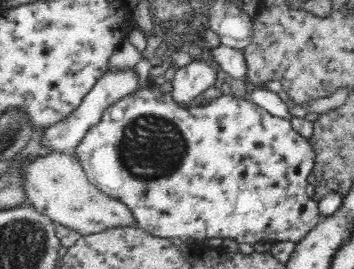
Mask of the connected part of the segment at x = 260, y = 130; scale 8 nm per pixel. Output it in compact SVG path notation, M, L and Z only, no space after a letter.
M146 84L138 88L136 92L124 95L120 100L109 104L97 123L90 125L79 143L73 148L74 155L79 158L86 176L94 186L102 192L108 193L116 199L130 205L132 214L137 221L137 226L150 233L161 237L195 238L196 240L212 238L231 238L238 243L252 244L256 242L294 241L297 243L306 236L314 226L321 221L322 214L319 211L319 203L310 200L306 193L307 178L314 166L314 151L298 131L294 130L291 122L286 117L274 116L266 109L253 103L249 97L242 93L234 96L233 93L224 93L222 96L209 100L208 104L188 106L174 101L170 92L164 92L158 84Z

